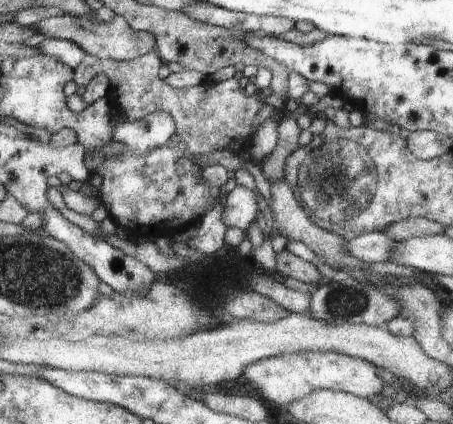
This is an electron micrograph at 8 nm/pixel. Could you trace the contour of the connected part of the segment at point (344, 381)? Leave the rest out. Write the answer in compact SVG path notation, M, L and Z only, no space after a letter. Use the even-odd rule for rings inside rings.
M297 351L255 361L243 367L241 377L260 393L260 397L266 401L273 401L278 407L319 389L337 390L369 399L371 395L381 393L383 382L375 375L374 366L361 358L334 351Z

